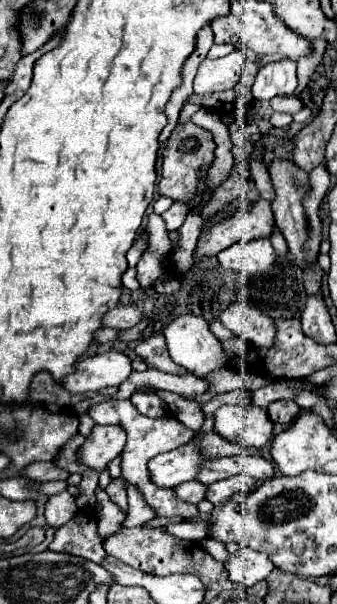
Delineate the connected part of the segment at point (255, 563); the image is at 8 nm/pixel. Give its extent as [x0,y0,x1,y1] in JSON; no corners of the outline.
[224,549,274,587]

